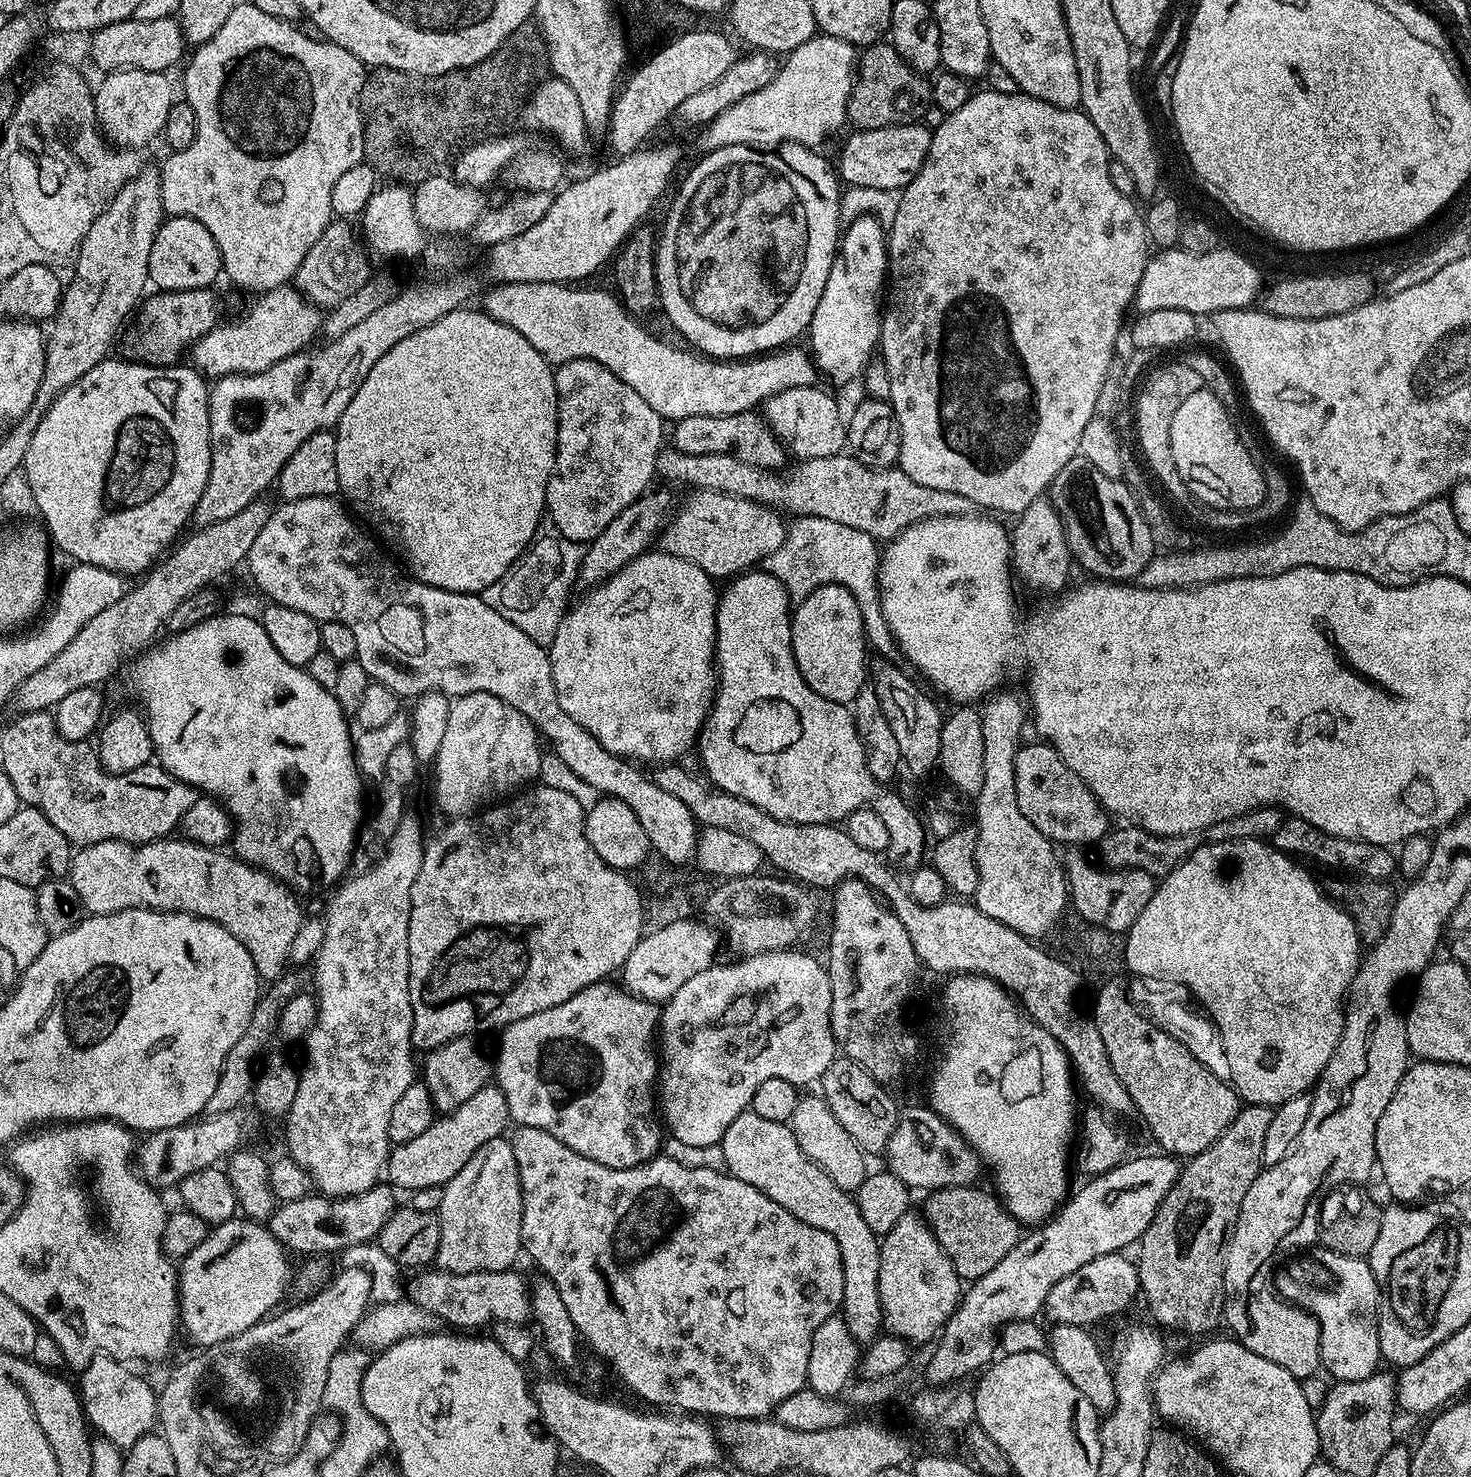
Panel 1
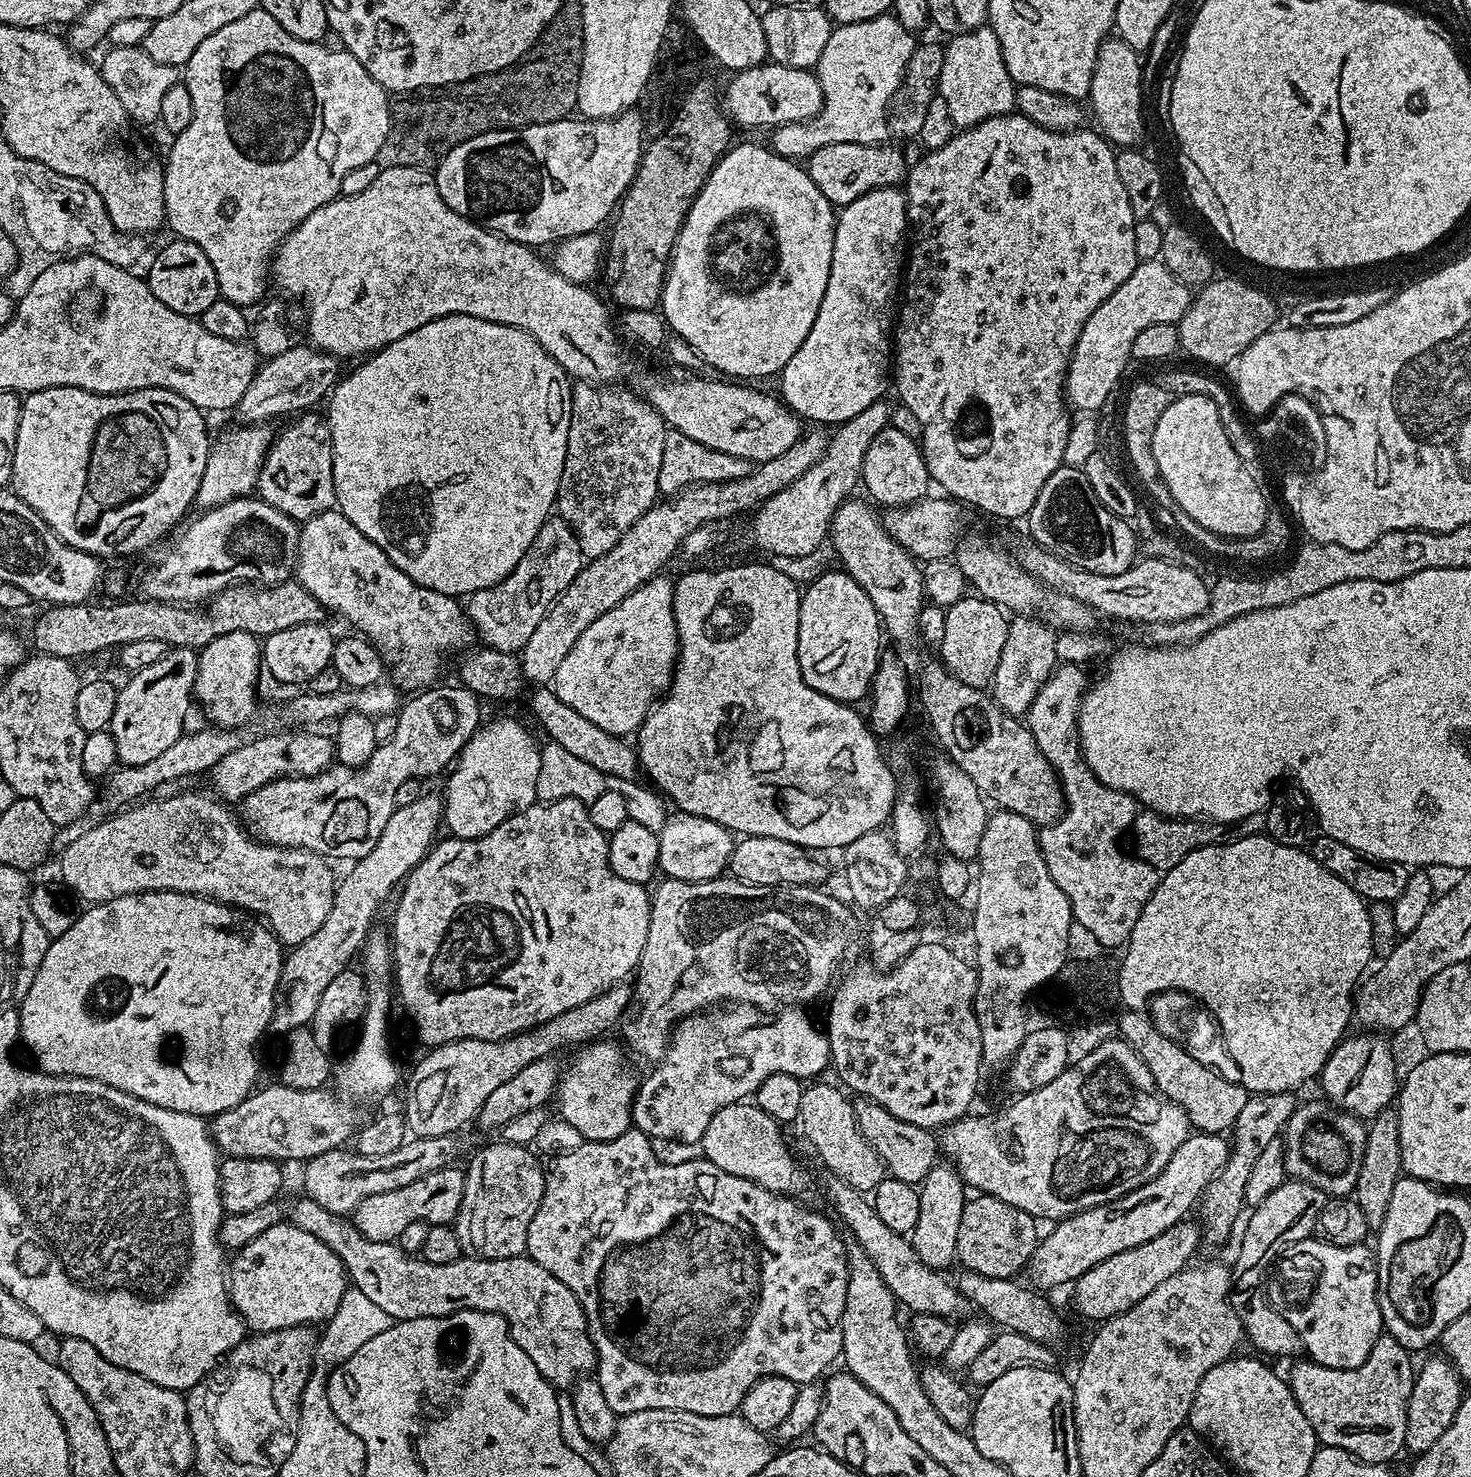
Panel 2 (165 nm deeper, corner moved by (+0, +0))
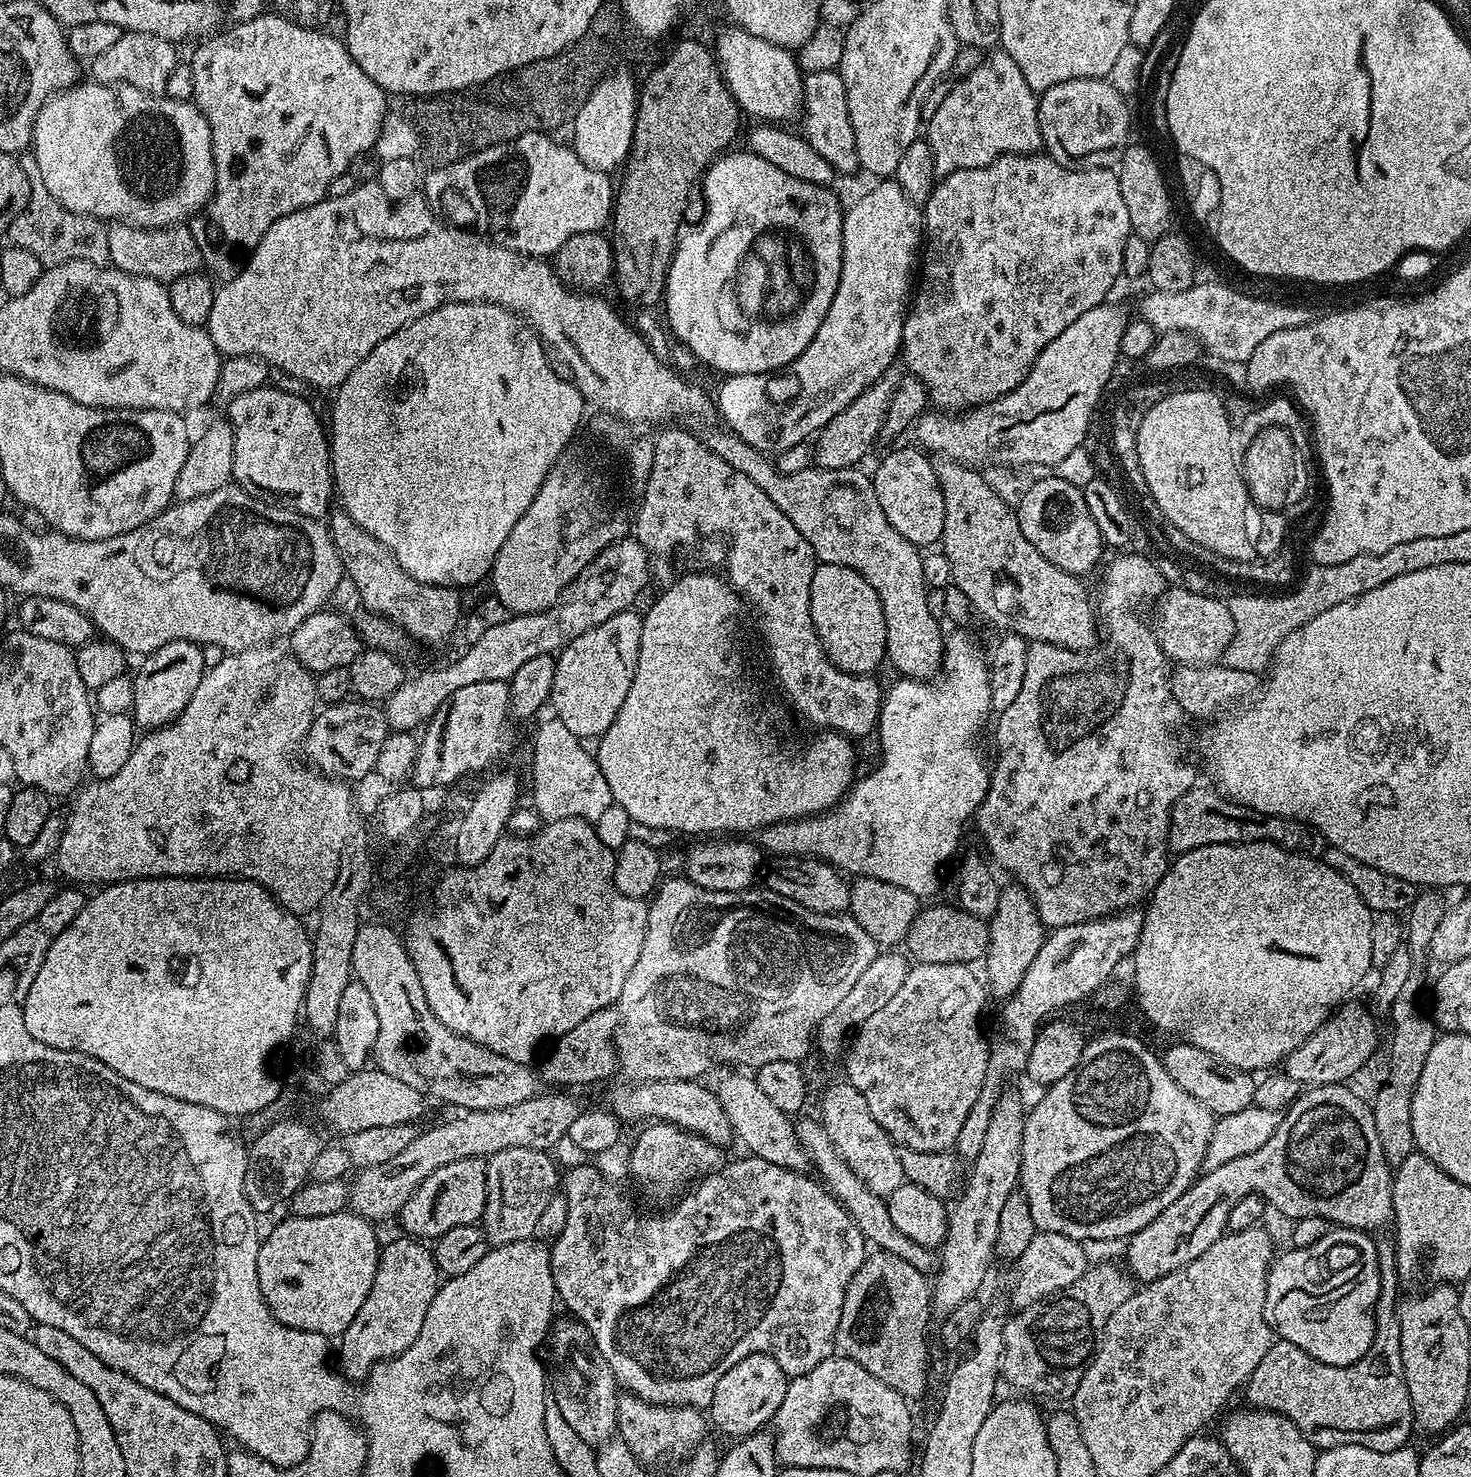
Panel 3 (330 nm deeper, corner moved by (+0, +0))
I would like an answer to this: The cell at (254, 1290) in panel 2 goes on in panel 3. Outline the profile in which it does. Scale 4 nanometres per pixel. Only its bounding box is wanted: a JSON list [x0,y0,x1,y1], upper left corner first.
[258,1210,382,1338]

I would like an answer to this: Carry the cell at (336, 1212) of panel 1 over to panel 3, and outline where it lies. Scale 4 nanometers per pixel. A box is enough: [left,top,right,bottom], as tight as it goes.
[398,1156,486,1242]

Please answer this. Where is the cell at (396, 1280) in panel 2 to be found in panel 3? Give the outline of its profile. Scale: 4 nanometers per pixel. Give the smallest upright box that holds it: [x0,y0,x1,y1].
[546,1319,618,1446]

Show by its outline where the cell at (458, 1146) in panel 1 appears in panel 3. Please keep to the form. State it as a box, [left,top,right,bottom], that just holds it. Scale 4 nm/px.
[544,1006,621,1088]

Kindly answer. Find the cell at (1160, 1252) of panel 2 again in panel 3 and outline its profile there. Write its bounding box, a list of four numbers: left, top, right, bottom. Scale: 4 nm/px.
[1127,1083,1394,1285]

